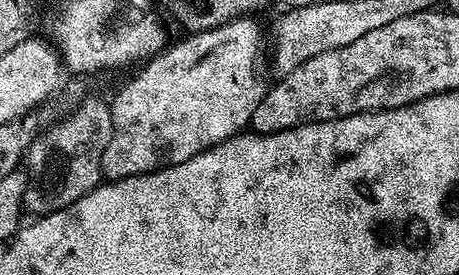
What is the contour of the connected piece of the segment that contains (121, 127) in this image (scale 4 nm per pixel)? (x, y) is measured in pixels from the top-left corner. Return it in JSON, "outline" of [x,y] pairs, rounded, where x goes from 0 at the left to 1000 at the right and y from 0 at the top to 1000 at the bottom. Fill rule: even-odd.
{"outline":[[[523,62],[484,84],[453,113],[410,124],[392,156],[370,167],[327,204],[301,247],[303,258],[259,335],[251,364],[240,364],[246,484],[224,560],[224,651],[248,658],[279,651],[292,636],[322,636],[327,622],[349,622],[353,607],[375,607],[388,593],[429,571],[429,556],[475,535],[481,513],[505,505],[545,451],[551,396],[573,364],[582,335],[584,291],[573,291],[564,255],[577,244],[577,185],[564,175],[577,127],[564,116],[553,65]]]}

